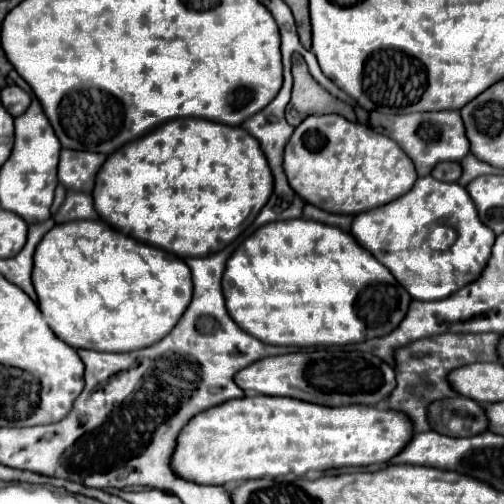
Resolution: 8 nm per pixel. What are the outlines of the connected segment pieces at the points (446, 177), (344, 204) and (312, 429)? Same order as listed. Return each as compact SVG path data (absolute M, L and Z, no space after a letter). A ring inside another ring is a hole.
M445 161L445 163L439 163L439 165L431 171L431 177L439 179L439 181L459 181L461 171L463 171L463 169L461 169L459 163Z
M311 115L307 117L291 135L285 147L285 175L293 191L307 203L341 215L359 215L363 211L375 209L379 205L391 203L405 195L417 181L417 171L413 161L397 147L397 143L381 133L375 133L363 123L351 123L341 115Z
M253 395L253 397L243 397L243 399L231 399L223 405L217 405L213 409L203 411L201 415L197 415L193 421L189 421L185 425L185 431L179 435L177 439L177 451L173 453L173 469L179 473L179 477L183 479L193 479L195 483L205 483L205 485L225 485L225 483L239 483L241 481L249 481L249 479L257 479L257 477L279 477L279 475L287 475L287 473L295 473L295 475L305 475L307 471L327 471L327 469L339 469L339 467L367 467L367 465L375 465L375 463L389 463L393 457L397 457L407 443L413 437L413 423L409 419L407 413L401 411L393 411L393 409L377 409L377 407L367 407L367 405L341 405L341 407L325 407L325 405L317 405L317 403L303 403L301 399L289 399L289 397L265 397L265 395Z

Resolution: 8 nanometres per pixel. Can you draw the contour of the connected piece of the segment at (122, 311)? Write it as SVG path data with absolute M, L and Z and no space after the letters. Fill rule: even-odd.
M97 219L97 221L69 221L69 223L55 225L41 239L41 243L37 245L37 251L35 251L35 267L33 267L33 285L35 285L35 291L37 291L39 307L41 307L41 311L43 311L45 319L47 319L49 327L53 329L53 333L57 337L61 337L67 345L71 345L75 349L93 349L93 351L115 353L143 349L143 347L149 347L149 345L153 345L157 341L161 341L177 325L177 321L181 319L181 315L189 307L191 293L193 293L191 271L189 271L189 267L187 267L187 263L183 259L179 259L177 255L167 253L163 249L157 249L153 245L141 243L141 241L137 241L137 239L133 239L133 237L129 237L129 235L113 229L113 227L109 227L103 219Z

